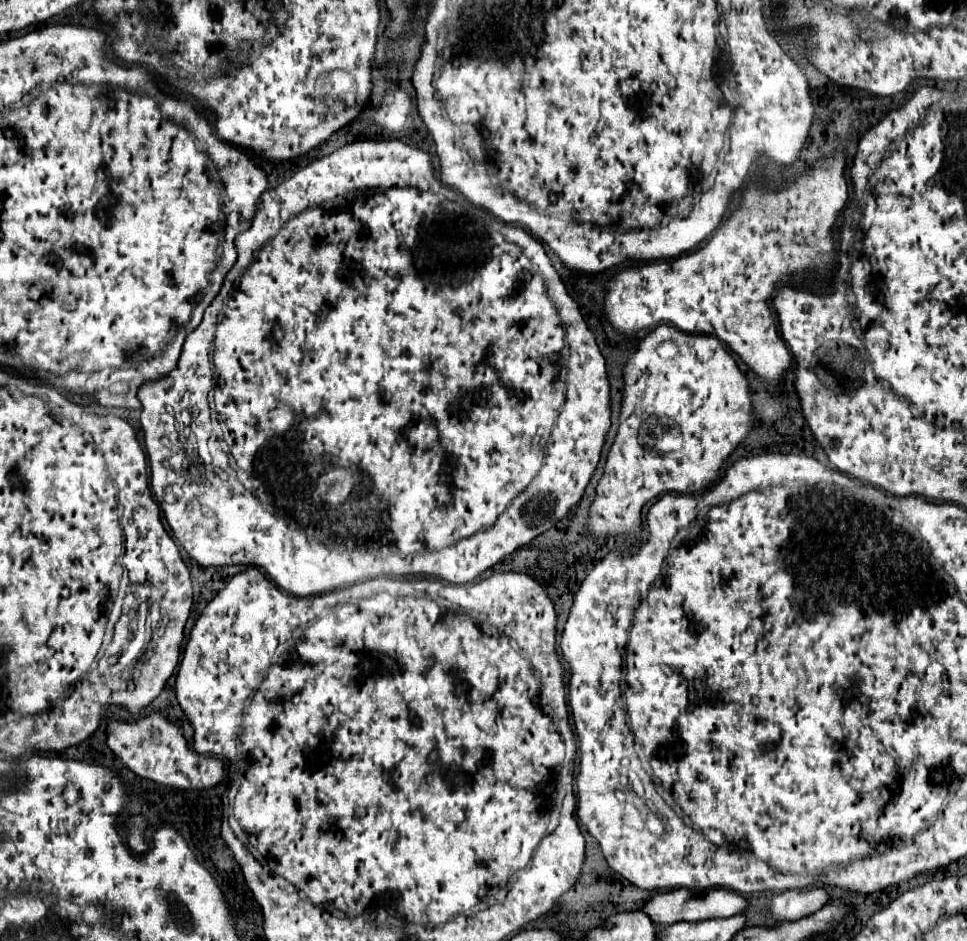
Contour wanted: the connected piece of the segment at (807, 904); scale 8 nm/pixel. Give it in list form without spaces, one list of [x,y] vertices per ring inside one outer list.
[[[824,887],[804,889],[804,891],[784,891],[772,895],[768,917],[774,921],[798,921],[822,909],[828,901],[828,893]]]

